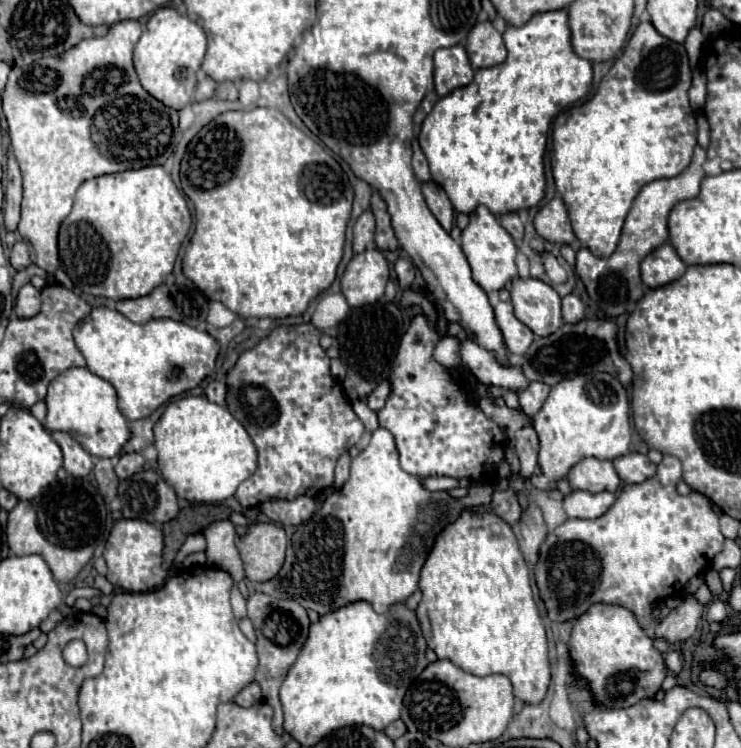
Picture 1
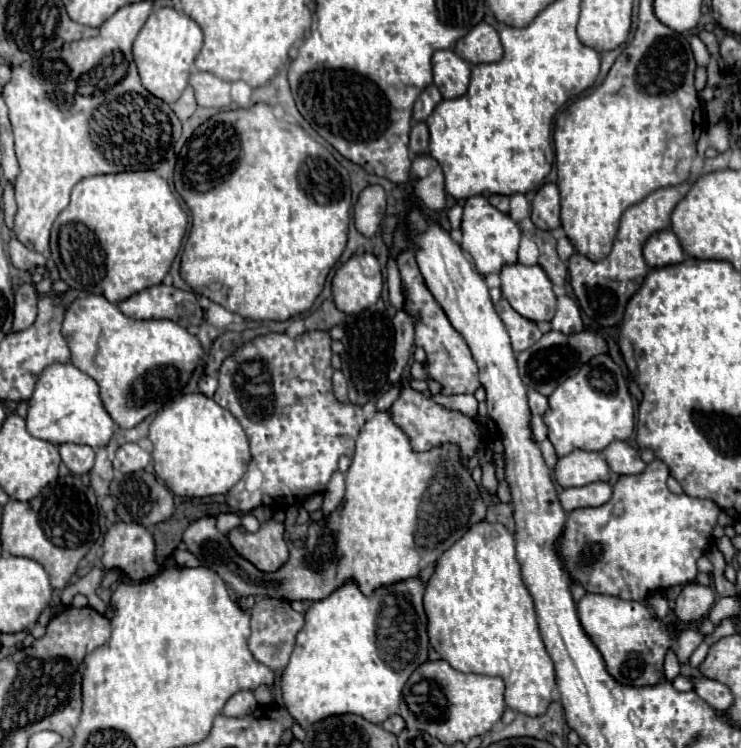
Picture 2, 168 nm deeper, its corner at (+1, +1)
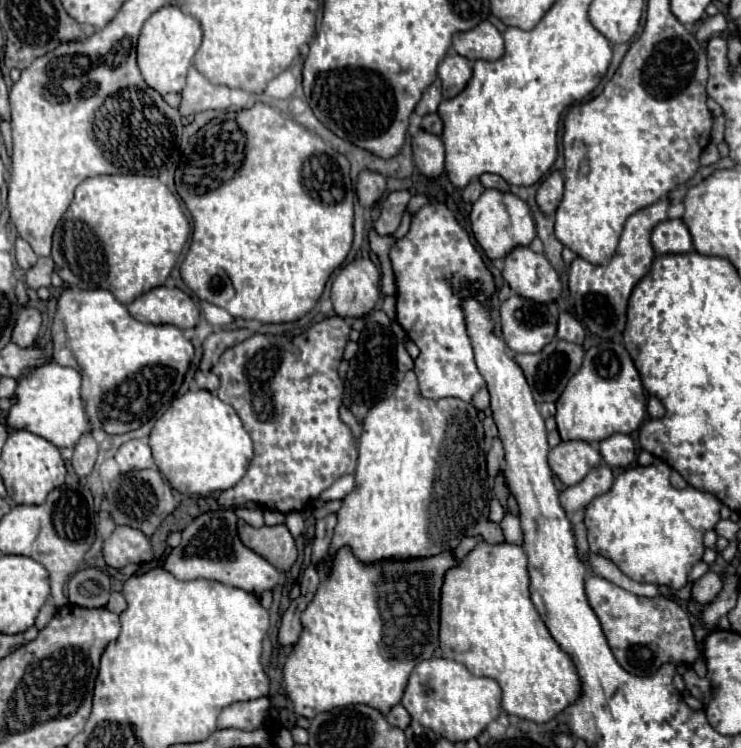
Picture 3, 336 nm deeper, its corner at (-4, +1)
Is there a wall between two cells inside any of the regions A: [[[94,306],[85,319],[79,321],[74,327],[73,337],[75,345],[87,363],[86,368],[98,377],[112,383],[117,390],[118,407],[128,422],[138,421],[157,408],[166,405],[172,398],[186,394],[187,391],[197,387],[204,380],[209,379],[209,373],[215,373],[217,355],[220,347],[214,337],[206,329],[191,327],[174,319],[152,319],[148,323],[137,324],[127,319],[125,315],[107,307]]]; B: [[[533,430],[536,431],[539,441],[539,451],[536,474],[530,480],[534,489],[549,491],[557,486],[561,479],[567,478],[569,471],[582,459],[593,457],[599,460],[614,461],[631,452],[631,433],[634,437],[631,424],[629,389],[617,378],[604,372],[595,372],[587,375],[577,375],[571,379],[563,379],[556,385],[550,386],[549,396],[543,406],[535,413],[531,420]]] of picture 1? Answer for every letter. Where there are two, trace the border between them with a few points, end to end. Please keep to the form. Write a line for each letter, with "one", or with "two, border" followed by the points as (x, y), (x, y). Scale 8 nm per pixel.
A: one
B: one

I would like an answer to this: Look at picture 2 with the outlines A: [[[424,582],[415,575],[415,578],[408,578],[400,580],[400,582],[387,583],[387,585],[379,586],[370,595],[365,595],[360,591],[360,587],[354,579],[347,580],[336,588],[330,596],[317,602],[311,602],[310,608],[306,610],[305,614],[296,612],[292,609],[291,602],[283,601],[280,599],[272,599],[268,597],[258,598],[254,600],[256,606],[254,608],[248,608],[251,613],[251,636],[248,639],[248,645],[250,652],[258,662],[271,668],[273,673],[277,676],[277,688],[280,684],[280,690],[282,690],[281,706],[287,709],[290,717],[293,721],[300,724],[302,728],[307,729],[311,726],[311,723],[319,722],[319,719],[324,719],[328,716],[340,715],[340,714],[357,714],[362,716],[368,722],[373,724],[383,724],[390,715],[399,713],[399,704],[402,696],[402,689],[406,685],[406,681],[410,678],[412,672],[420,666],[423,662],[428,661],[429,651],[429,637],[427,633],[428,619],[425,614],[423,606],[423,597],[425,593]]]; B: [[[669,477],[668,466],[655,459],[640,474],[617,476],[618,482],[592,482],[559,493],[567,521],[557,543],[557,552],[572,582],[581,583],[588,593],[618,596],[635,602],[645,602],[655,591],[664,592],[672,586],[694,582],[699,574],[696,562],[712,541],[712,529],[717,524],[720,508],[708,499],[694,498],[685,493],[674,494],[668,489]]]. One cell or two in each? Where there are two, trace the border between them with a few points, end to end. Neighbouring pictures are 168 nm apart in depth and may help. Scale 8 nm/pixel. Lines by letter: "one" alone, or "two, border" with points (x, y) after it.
A: two, border (303, 614), (303, 625), (295, 634), (293, 649), (285, 668), (277, 674)
B: two, border (612, 482), (612, 493), (604, 503), (595, 506), (578, 507), (567, 513)

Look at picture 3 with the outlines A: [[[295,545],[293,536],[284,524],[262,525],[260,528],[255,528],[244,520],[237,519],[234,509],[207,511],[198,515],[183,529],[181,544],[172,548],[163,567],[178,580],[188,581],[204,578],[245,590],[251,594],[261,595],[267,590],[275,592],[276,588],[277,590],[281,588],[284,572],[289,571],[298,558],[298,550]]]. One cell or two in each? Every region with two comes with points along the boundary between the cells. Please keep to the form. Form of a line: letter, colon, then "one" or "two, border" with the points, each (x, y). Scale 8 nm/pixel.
A: two, border (238, 519), (235, 527), (238, 538), (247, 547), (283, 572)

